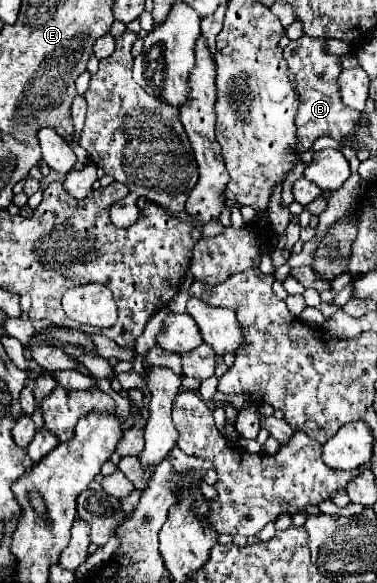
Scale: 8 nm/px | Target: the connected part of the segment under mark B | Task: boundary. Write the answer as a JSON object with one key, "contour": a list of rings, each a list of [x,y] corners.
{"contour":[[[302,35],[300,39],[290,41],[284,47],[284,57],[290,65],[290,71],[296,77],[296,89],[300,95],[300,107],[298,107],[298,115],[296,115],[298,143],[294,147],[294,153],[302,153],[302,151],[310,149],[312,143],[322,135],[340,139],[340,137],[344,137],[344,133],[352,133],[352,121],[356,121],[356,117],[360,117],[360,113],[356,113],[354,109],[350,109],[342,103],[340,85],[338,85],[338,77],[342,73],[340,55],[332,55],[326,51],[326,39],[324,37],[314,39],[314,37]]]}

